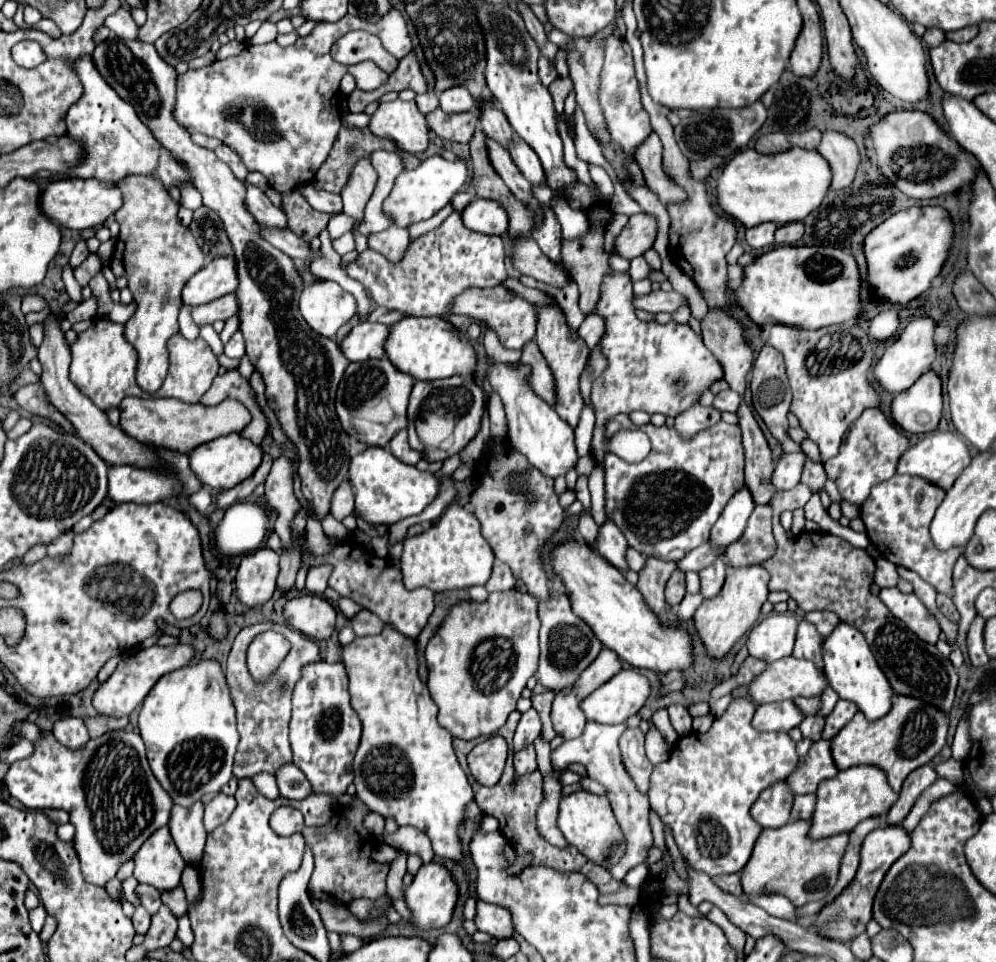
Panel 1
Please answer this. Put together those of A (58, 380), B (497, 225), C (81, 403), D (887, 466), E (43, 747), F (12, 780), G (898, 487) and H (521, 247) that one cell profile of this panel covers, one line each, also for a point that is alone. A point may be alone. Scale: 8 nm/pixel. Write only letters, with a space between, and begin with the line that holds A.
A C
B
D
E F
G
H

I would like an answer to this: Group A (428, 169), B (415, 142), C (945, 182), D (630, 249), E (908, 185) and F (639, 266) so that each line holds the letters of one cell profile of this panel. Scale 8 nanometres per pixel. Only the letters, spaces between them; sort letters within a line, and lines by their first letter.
A
B
C E
D
F

